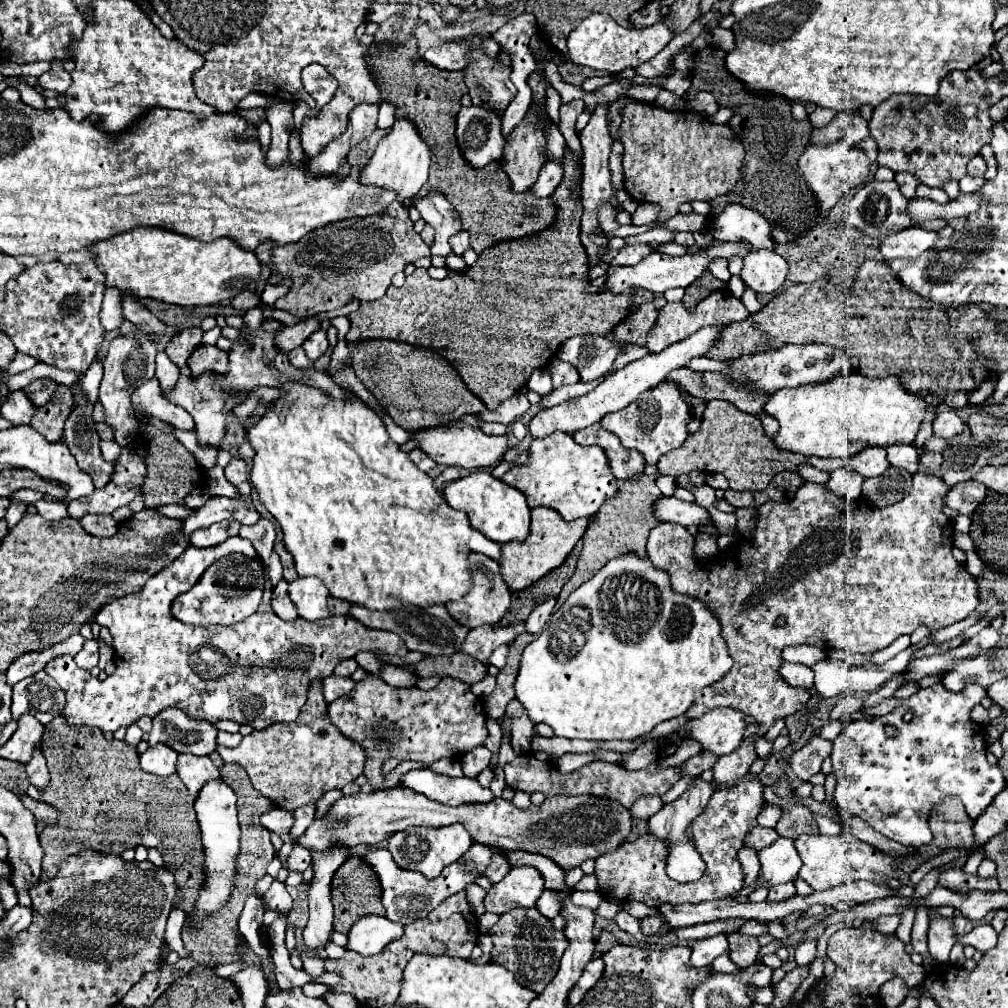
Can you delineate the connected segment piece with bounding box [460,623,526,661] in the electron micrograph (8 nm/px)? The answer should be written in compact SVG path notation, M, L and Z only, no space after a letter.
M516 623L516 625L508 625L508 627L482 625L476 629L470 629L466 643L460 647L460 651L468 653L480 661L488 661L498 645L512 643L516 639L516 635L520 635L524 631L526 631L526 623Z

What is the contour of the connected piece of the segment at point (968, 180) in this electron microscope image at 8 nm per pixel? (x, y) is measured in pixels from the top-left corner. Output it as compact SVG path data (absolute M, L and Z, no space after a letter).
M964 175L959 180L959 187L962 193L970 193L970 191L978 191L985 183L984 177L970 177L970 175Z

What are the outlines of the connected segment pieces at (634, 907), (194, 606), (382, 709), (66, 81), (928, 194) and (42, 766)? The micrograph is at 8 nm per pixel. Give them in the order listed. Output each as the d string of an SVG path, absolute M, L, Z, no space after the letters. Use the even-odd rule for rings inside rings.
M627 901L623 904L623 910L638 919L647 916L658 916L664 921L664 917L657 911L657 909L655 909L655 907L647 907L640 902Z
M206 575L194 585L189 591L179 595L172 603L171 613L184 623L190 625L232 625L248 615L254 615L260 599L262 599L264 589L254 589L254 587L240 587L240 585L228 585L228 583L212 583L206 579Z
M368 675L364 681L356 683L356 687L348 695L342 695L340 699L332 701L328 707L328 715L330 715L330 721L350 741L356 741L358 745L364 747L364 753L368 755L368 759L364 763L364 777L368 779L368 783L374 789L382 789L382 785L384 785L386 775L382 773L382 765L388 757L396 757L400 761L412 759L412 761L418 761L424 769L428 769L434 761L438 761L442 757L458 759L472 747L484 745L484 741L488 737L488 729L486 729L488 717L484 715L482 699L472 693L470 685L466 685L464 681L452 679L452 677L444 677L434 689L422 691L418 687L396 689L396 687L390 687L388 683L384 683L378 675Z
M60 59L50 61L50 71L46 71L44 75L38 77L38 85L42 89L52 89L56 93L66 93L68 87L72 85L72 77L70 73L64 69Z
M920 185L916 189L916 197L926 197L926 199L932 199L932 201L938 201L938 203L948 203L948 195L944 193L944 189L934 189L934 187L924 187Z
M38 747L32 755L32 759L26 763L26 771L28 771L28 779L32 785L36 785L38 789L46 787L50 777L48 777L48 767L46 767L46 757L42 753L42 749Z

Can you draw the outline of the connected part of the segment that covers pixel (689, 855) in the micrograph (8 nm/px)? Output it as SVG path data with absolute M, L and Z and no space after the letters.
M696 779L676 801L664 805L656 815L652 815L648 819L648 833L654 835L660 841L666 841L668 845L668 857L666 857L666 873L670 875L670 879L680 881L680 883L688 883L688 881L698 881L704 875L704 861L700 857L700 853L696 851L694 839L688 835L688 827L692 825L692 821L704 811L704 807L708 805L708 799L714 791L712 783L706 783L702 779Z

